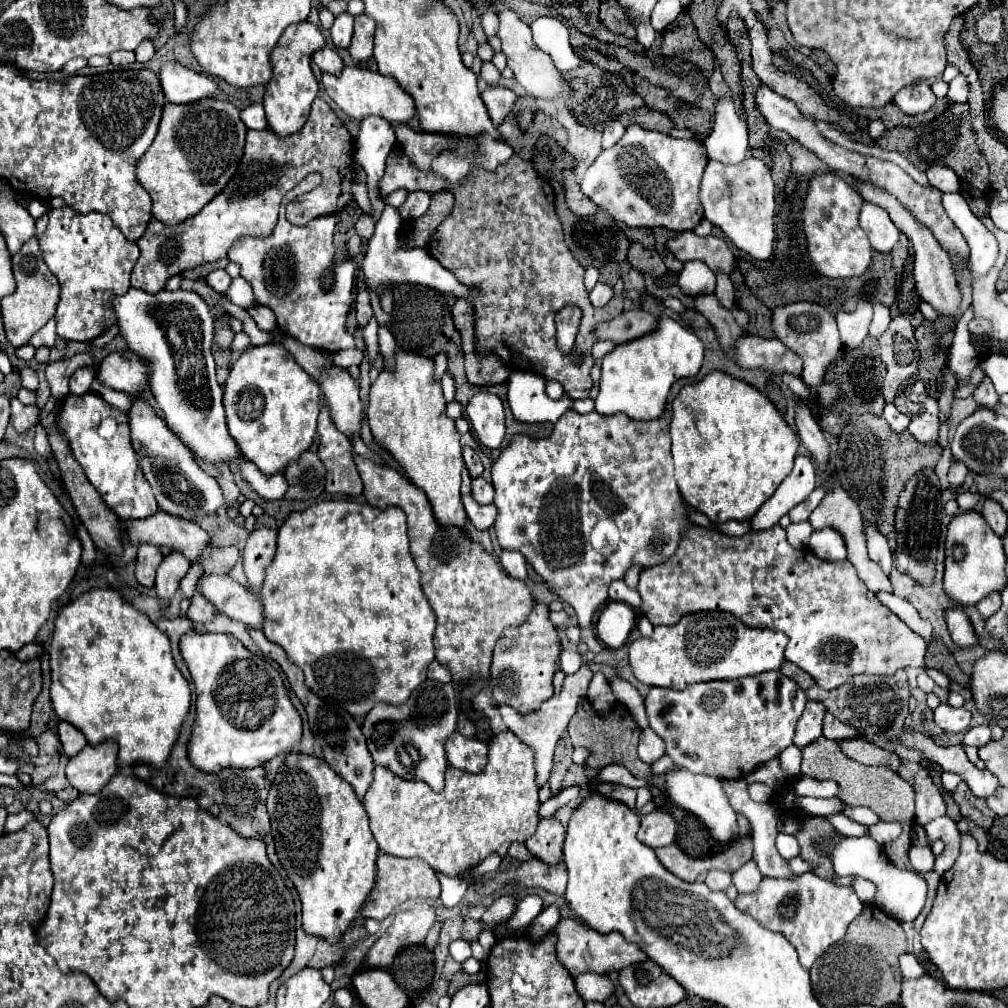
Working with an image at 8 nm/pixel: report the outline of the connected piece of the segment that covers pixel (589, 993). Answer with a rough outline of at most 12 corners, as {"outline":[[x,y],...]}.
{"outline":[[583,973],[575,985],[583,1001],[605,1001],[613,983],[605,975]]}

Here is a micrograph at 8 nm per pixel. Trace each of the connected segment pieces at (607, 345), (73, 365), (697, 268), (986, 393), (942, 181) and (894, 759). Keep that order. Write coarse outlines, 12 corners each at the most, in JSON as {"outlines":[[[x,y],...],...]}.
{"outlines":[[[597,341],[591,347],[591,357],[599,365],[603,355],[615,347],[611,341]],[[89,353],[45,365],[45,379],[53,397],[69,394],[71,373],[93,365]],[[701,261],[685,263],[679,287],[687,295],[713,293],[715,273]],[[989,377],[973,391],[973,397],[983,407],[999,403]],[[931,165],[929,183],[939,191],[959,191],[953,169]],[[847,739],[839,745],[847,757],[863,765],[885,765],[897,771],[897,753],[863,739]]]}

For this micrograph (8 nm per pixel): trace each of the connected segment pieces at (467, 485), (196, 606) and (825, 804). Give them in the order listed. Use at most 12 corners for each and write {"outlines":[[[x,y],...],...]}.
{"outlines":[[[462,470],[461,497],[466,516],[477,529],[495,523],[497,507],[471,497],[471,475]],[[191,597],[187,617],[195,623],[209,623],[217,615],[217,609],[201,597]],[[801,797],[799,807],[811,815],[829,817],[845,811],[837,797]]]}

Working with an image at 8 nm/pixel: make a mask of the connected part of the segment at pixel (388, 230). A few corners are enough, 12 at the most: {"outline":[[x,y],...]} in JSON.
{"outline":[[399,209],[385,211],[363,265],[369,287],[419,283],[463,299],[461,285],[425,249],[399,243]]}

